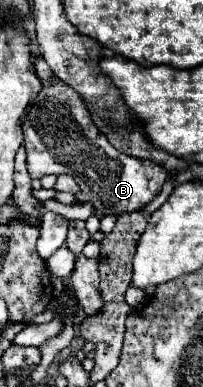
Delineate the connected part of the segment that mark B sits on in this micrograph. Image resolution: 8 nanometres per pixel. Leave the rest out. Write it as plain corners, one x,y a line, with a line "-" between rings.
52,76
48,86
42,86
40,90
40,108
30,108
28,110
28,122
24,124
24,148
28,154
28,172
32,178
42,178
48,174
70,174
80,186
80,194
76,194
78,202
92,202
100,212
110,212
110,214
122,214
122,212
134,212
142,210
154,196
156,192
160,194
164,182
168,180
168,174
154,162
150,160
140,160
134,156
128,156
120,150
116,150
106,136
96,128
92,122
90,112
82,104
80,94
76,94
68,84

